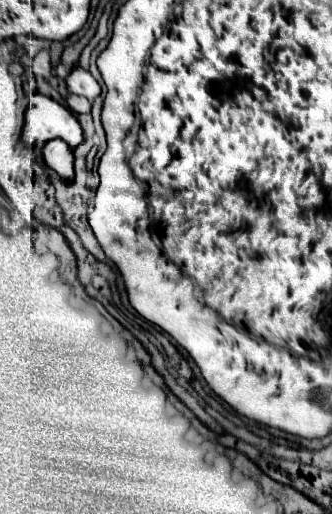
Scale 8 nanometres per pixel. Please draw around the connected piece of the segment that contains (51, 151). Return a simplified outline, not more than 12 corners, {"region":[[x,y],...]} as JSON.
{"region":[[49,140],[43,158],[63,180],[73,180],[73,154]]}

